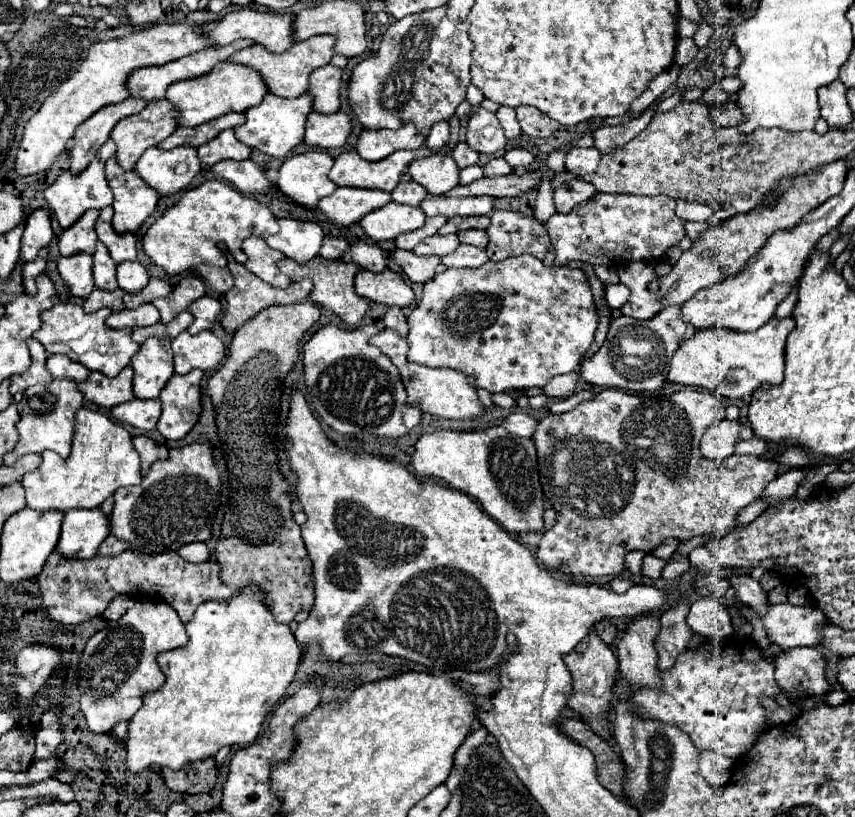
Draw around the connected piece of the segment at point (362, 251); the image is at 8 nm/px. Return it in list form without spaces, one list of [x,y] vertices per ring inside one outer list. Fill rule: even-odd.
[[[358,242],[354,246],[350,246],[350,250],[342,256],[344,262],[354,262],[364,270],[370,272],[382,272],[386,268],[386,258],[384,252],[376,246],[376,244],[366,244],[366,242]]]

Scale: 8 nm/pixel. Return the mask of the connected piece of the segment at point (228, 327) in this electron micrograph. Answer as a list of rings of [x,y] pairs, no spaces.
[[[228,256],[228,268],[234,276],[234,288],[230,288],[226,292],[226,314],[222,318],[222,328],[228,334],[234,334],[244,322],[248,322],[252,316],[256,316],[256,312],[268,308],[268,306],[284,306],[284,304],[296,304],[308,298],[308,294],[312,292],[312,280],[300,280],[300,282],[292,282],[290,288],[282,290],[282,288],[274,288],[270,284],[266,284],[264,280],[260,280],[256,274],[248,272],[242,264],[238,264],[236,260],[232,260],[232,256]]]

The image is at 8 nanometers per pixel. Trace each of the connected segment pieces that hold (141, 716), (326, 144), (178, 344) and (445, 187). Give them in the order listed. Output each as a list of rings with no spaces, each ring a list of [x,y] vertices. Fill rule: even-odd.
[[[250,586],[248,590],[244,590],[244,594],[238,594],[238,596],[232,596],[228,598],[226,602],[204,602],[196,608],[192,620],[186,624],[186,632],[190,636],[190,642],[184,646],[184,648],[176,648],[176,650],[170,650],[170,652],[162,652],[158,654],[158,664],[160,664],[160,670],[164,672],[166,676],[166,682],[162,688],[154,690],[154,692],[146,692],[142,698],[142,708],[134,714],[134,718],[130,720],[128,724],[128,738],[126,738],[126,766],[132,774],[140,774],[144,770],[154,770],[154,772],[160,772],[162,768],[172,768],[172,770],[180,770],[196,760],[206,760],[206,758],[214,758],[216,752],[222,748],[222,746],[248,746],[256,740],[256,736],[260,734],[262,730],[262,724],[268,716],[268,712],[274,708],[274,704],[286,694],[286,688],[288,684],[294,680],[294,674],[298,670],[298,662],[300,662],[300,656],[302,656],[302,650],[294,638],[294,634],[290,632],[290,628],[286,624],[278,624],[274,620],[274,616],[266,610],[266,604],[264,604],[264,598],[262,594]]]
[[[310,112],[306,122],[304,144],[322,150],[340,148],[346,144],[350,128],[352,128],[350,118],[344,112],[336,112],[336,114]]]
[[[184,330],[172,340],[172,352],[176,374],[188,374],[194,368],[206,372],[214,370],[224,358],[224,344],[210,330],[204,330],[196,336]]]
[[[430,154],[416,158],[408,166],[408,174],[414,182],[422,184],[430,194],[446,194],[458,186],[458,166],[448,154]]]

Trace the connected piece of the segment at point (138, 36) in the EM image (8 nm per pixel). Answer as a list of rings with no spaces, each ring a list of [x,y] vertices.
[[[156,24],[152,28],[132,32],[120,40],[92,44],[80,68],[66,82],[62,82],[60,88],[54,90],[48,96],[48,100],[44,100],[40,110],[26,122],[14,170],[18,172],[18,176],[30,176],[48,170],[52,162],[66,150],[66,144],[72,138],[78,124],[82,124],[102,106],[122,102],[128,98],[124,80],[128,78],[128,72],[132,72],[134,68],[166,64],[208,46],[212,44],[200,38],[198,28],[190,24]]]

